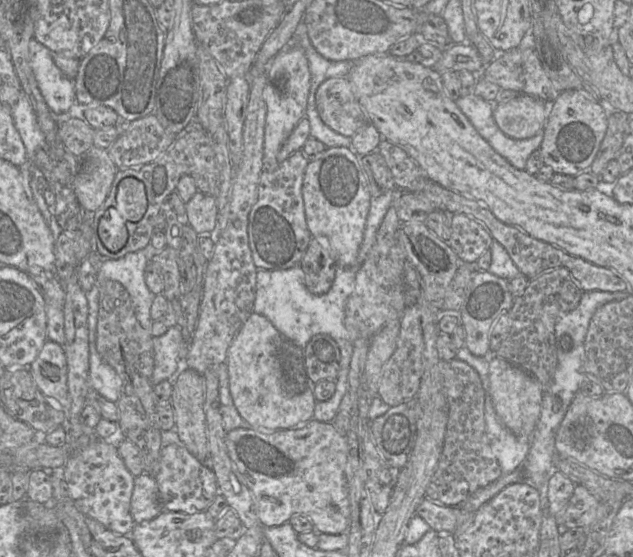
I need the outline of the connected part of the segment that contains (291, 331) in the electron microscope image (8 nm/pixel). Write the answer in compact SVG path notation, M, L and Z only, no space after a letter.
M299 265L288 269L258 270L256 273L256 292L252 312L265 316L283 338L294 345L304 348L317 334L329 335L340 350L340 370L335 380L335 393L327 401L316 401L313 419L332 423L339 412L339 405L349 391L348 374L353 344L348 340L344 325L345 305L354 290L355 272L358 266L337 266L335 278L329 291L323 295L311 294L304 285L304 274Z

